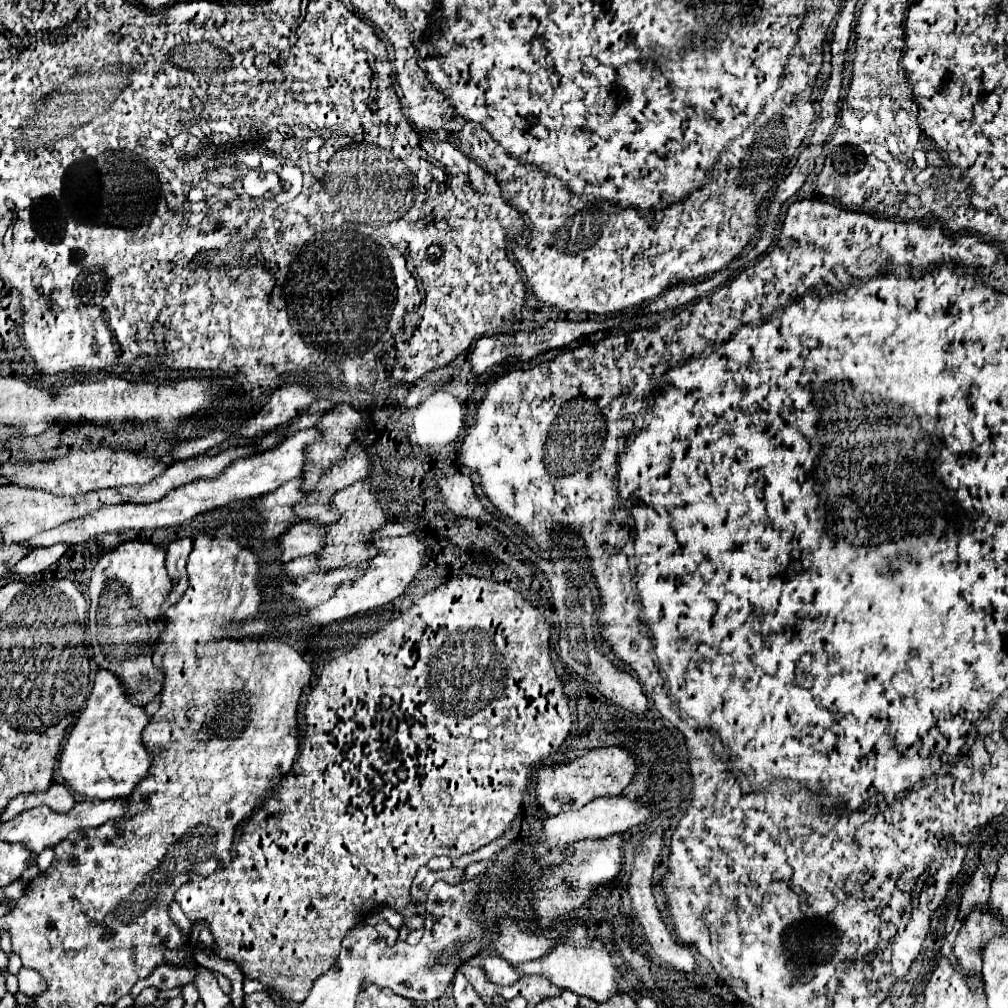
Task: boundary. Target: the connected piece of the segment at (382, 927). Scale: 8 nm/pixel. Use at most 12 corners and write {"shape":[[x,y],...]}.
{"shape":[[380,921],[376,931],[386,937],[388,943],[398,941],[398,929],[388,921]]}

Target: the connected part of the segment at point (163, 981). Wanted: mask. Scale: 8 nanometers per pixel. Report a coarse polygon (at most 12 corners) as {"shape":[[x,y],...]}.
{"shape":[[158,965],[134,985],[136,998],[144,988],[173,989],[190,983],[195,969]]}

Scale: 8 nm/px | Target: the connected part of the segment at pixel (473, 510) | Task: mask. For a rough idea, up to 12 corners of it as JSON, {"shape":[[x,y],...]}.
{"shape":[[472,477],[440,479],[454,515],[496,525],[476,495]]}

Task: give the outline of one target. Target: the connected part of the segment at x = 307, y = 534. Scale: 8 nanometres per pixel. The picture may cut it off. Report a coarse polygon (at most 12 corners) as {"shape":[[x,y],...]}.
{"shape":[[300,521],[282,535],[282,561],[324,549],[326,525]]}

